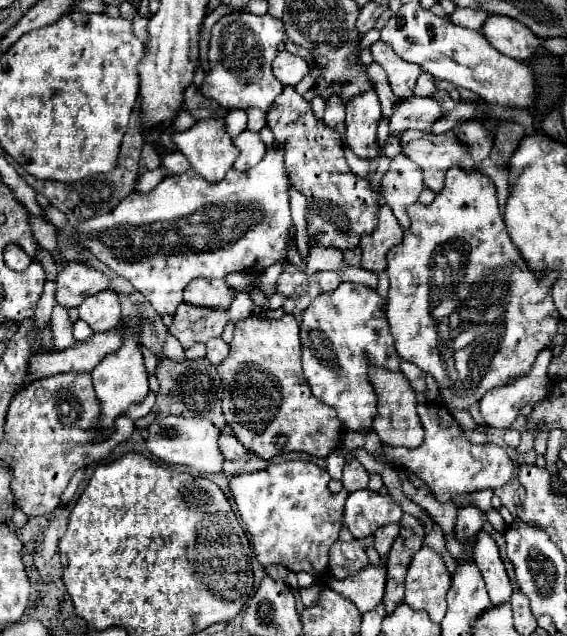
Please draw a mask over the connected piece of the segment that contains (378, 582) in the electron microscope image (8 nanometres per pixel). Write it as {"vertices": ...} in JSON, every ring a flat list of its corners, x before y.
{"vertices":[[368,565,354,577,330,579,328,587,340,593,342,597,346,597,348,601,352,601,360,613,366,613,372,611,382,601,384,583,386,583,386,575,382,567]]}

